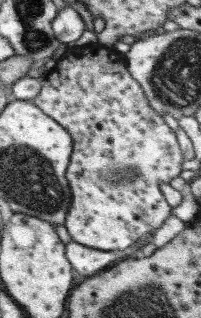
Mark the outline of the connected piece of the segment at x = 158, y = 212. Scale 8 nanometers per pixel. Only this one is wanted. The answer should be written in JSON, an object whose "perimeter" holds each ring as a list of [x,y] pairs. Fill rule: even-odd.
{"perimeter":[[[98,42],[85,45],[56,61],[41,79],[40,91],[31,102],[71,136],[71,156],[65,169],[71,200],[64,220],[73,242],[93,250],[126,250],[165,222],[172,208],[163,199],[159,185],[179,177],[184,156],[174,132],[151,110],[139,83],[127,72],[123,57]]]}

